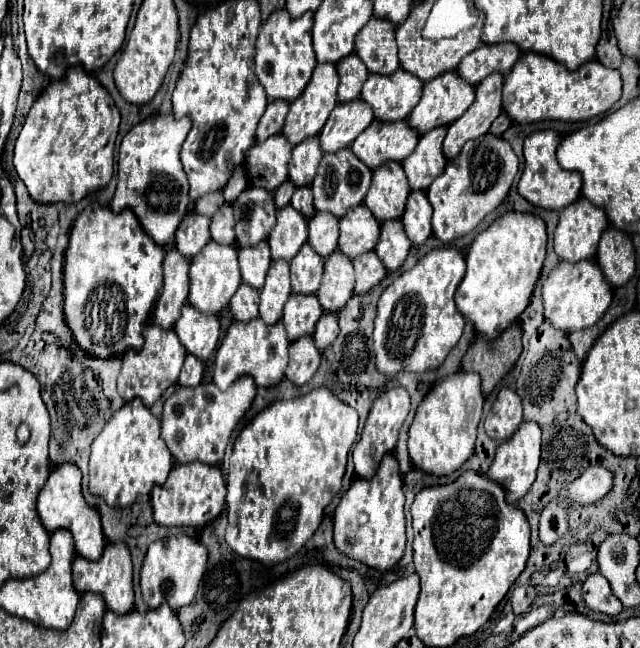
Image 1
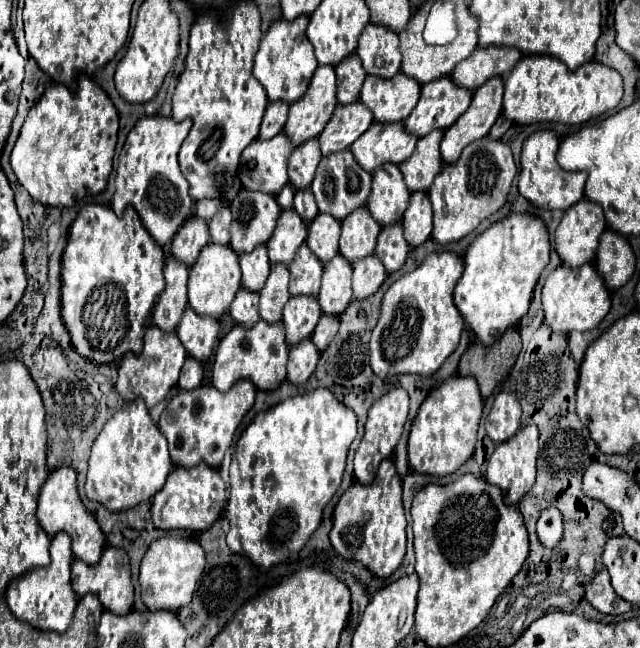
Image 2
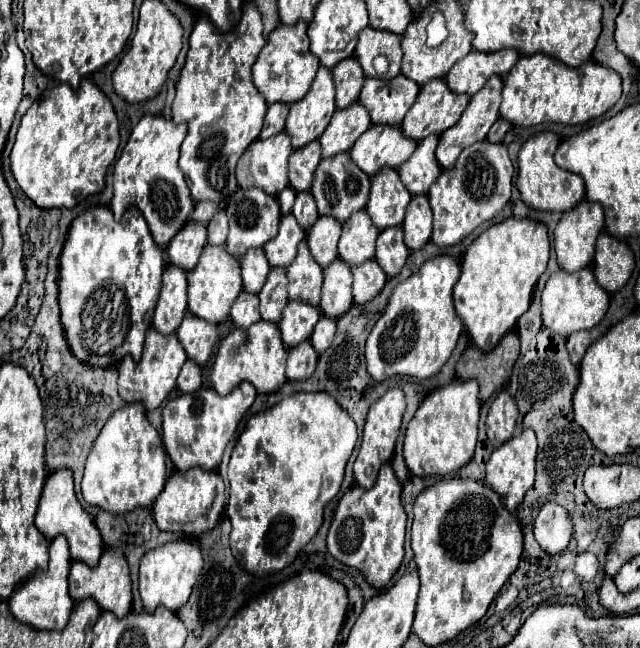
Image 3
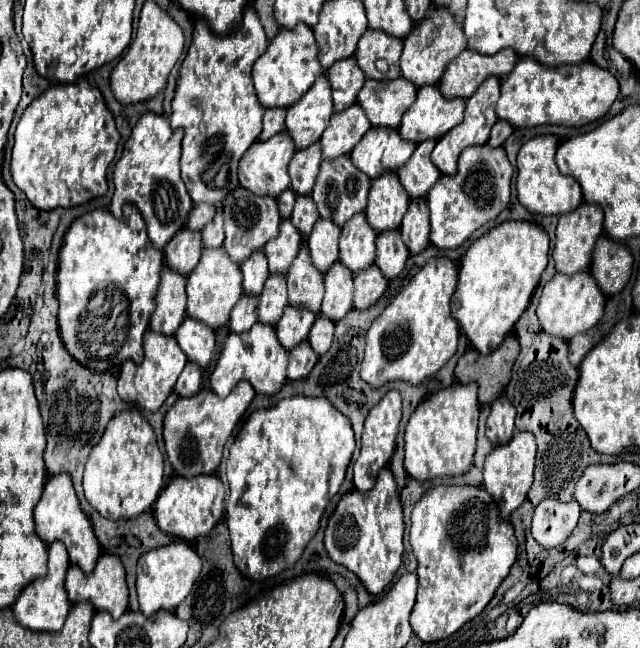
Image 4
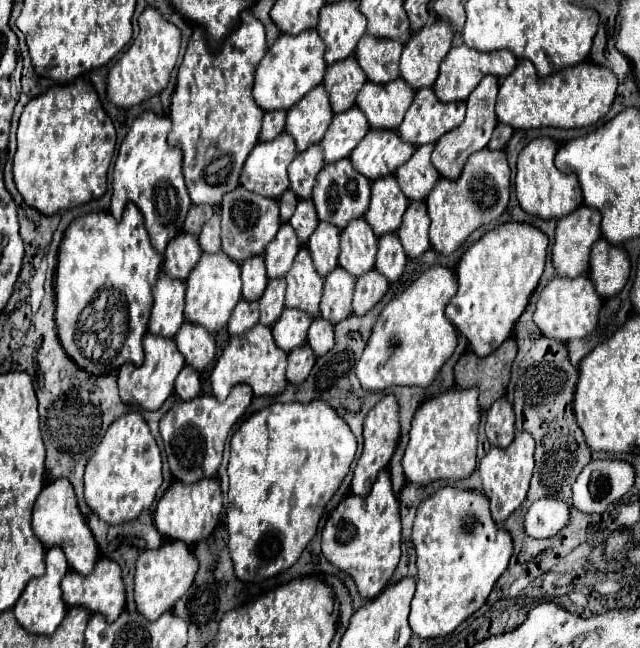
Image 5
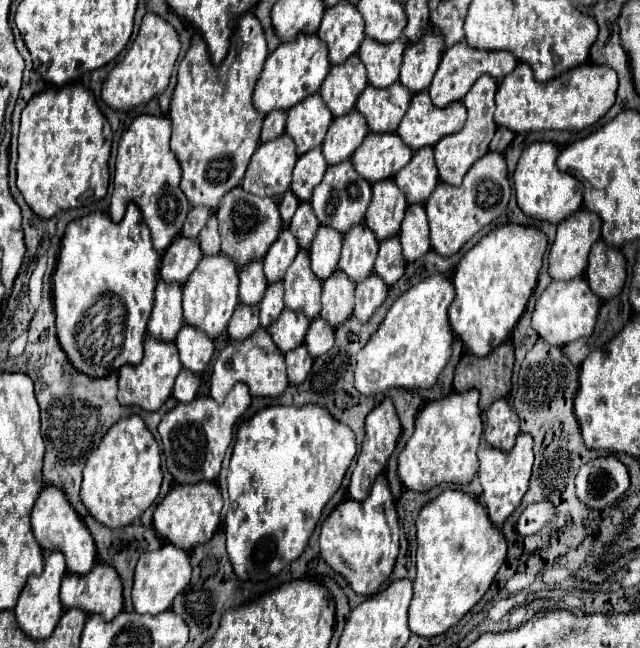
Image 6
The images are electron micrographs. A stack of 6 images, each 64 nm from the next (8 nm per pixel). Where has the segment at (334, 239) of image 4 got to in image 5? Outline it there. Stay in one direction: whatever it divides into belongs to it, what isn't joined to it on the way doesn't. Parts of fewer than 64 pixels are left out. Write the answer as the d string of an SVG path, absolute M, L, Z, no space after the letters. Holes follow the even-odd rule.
M320 222L316 232L308 240L308 250L312 254L316 272L320 276L326 276L338 266L338 252L340 252L338 236L340 236L340 228Z

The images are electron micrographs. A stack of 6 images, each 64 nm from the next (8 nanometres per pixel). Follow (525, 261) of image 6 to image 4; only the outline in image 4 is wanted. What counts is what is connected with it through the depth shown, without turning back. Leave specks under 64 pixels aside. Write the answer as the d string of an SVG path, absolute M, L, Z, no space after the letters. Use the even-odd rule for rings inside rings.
M506 220L480 236L460 262L458 288L452 296L452 316L480 354L490 354L530 304L540 274L548 264L548 234L526 220Z

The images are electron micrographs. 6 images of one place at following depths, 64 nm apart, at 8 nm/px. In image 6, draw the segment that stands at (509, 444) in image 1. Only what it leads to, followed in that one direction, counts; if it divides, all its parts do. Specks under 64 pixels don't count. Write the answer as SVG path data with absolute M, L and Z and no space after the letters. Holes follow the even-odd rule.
M518 434L516 444L508 452L496 450L496 448L482 448L478 452L478 460L480 460L478 478L480 478L482 490L484 490L482 492L482 502L486 502L486 512L488 512L490 520L492 520L492 524L498 526L498 528L520 506L520 500L528 490L528 480L530 480L532 462L534 462L532 446L534 446L532 436Z

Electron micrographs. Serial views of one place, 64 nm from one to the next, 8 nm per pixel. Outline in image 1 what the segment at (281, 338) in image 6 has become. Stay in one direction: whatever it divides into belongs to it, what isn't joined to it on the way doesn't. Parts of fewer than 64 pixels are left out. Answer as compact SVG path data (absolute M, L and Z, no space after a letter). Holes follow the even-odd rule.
M292 294L284 304L282 316L288 340L294 342L302 336L310 336L322 314L324 310L314 294Z

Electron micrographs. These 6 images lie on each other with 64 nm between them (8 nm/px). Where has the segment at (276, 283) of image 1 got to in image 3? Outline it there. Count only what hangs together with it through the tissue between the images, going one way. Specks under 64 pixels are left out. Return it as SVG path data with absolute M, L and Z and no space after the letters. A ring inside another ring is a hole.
M272 268L264 288L260 290L260 316L268 322L278 322L282 318L282 310L288 304L288 278L286 268Z

